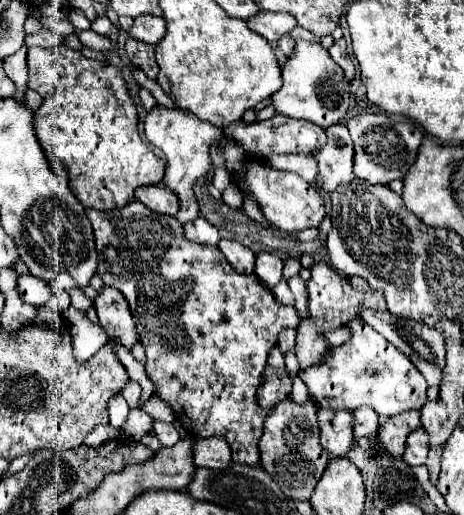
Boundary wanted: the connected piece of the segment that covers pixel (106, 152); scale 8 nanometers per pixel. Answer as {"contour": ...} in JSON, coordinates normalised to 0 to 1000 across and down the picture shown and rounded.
{"contour":[[[129,85],[121,93],[60,93],[60,171],[65,175],[78,175],[91,186],[91,194],[95,194],[91,206],[78,214],[78,225],[73,225],[73,256],[78,256],[78,268],[82,268],[86,283],[95,287],[95,295],[103,303],[121,303],[138,318],[138,326],[151,338],[151,365],[159,369],[159,377],[177,392],[177,400],[203,404],[203,408],[250,408],[250,404],[267,404],[276,392],[289,388],[289,369],[293,365],[323,361],[323,357],[345,357],[349,353],[358,318],[332,299],[332,291],[323,283],[315,283],[315,276],[306,272],[306,264],[297,256],[293,206],[289,206],[289,194],[276,186],[272,159],[267,159],[267,151],[263,151],[263,144],[259,144],[254,132],[246,132],[237,124],[190,117],[185,109],[177,109],[177,101],[151,97],[142,85]]]}

